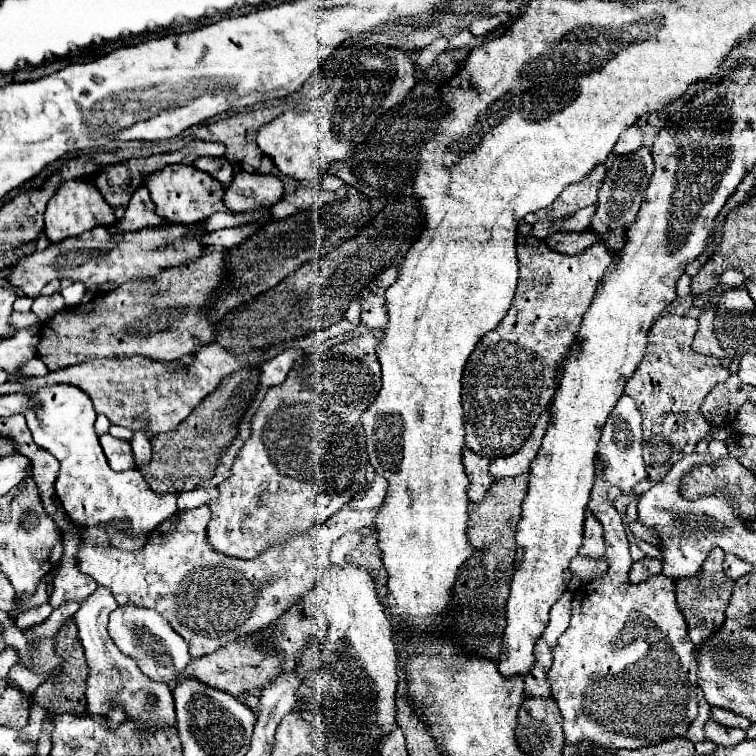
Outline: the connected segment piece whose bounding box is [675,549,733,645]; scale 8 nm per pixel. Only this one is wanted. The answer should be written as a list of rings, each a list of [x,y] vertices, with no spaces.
[[[713,549],[713,553],[703,563],[703,569],[699,569],[699,573],[695,573],[695,577],[675,581],[677,605],[687,619],[689,637],[697,645],[703,643],[707,637],[711,637],[711,633],[715,633],[721,627],[721,623],[725,621],[725,609],[727,609],[727,603],[733,593],[733,581],[723,573],[723,567],[721,567],[723,555],[725,555],[723,551]]]

